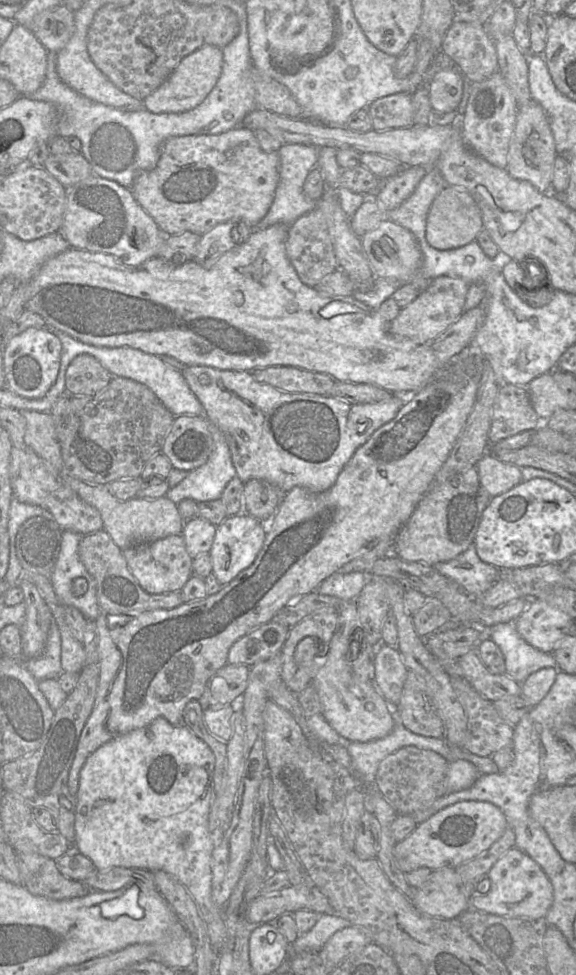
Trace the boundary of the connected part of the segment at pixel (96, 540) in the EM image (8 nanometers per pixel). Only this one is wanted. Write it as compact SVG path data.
M104 529L82 536L79 557L96 581L96 595L101 613L134 615L147 610L175 608L184 602L181 591L162 594L145 591L129 570L122 550Z

